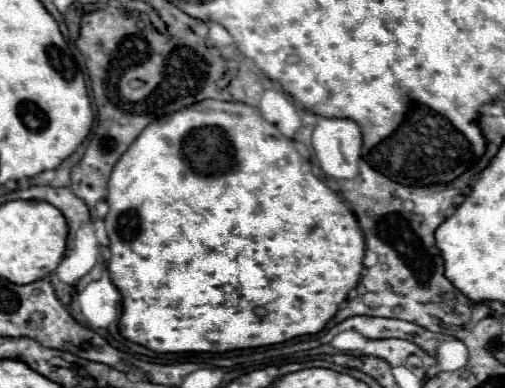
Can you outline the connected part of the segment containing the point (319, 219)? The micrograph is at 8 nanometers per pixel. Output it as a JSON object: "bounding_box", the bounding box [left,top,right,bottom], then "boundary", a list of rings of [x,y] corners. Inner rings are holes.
{"bounding_box":[104,99,366,353],"boundary":[[[206,99],[206,101],[200,101],[198,105],[192,105],[190,109],[182,109],[178,113],[172,113],[172,115],[164,115],[164,117],[158,117],[158,121],[150,123],[142,133],[140,137],[128,147],[128,151],[120,157],[120,161],[116,163],[112,175],[110,175],[110,181],[108,181],[108,197],[106,197],[106,203],[108,203],[108,215],[104,219],[106,223],[106,231],[108,231],[108,237],[110,237],[110,259],[108,259],[108,275],[110,279],[114,281],[114,285],[118,287],[118,291],[122,293],[122,305],[124,305],[124,311],[122,311],[122,317],[120,317],[120,333],[122,337],[126,337],[128,341],[134,341],[138,345],[144,345],[156,353],[184,353],[184,351],[194,351],[194,353],[226,353],[226,351],[234,351],[234,349],[252,349],[252,347],[266,347],[266,345],[276,345],[276,343],[284,343],[284,341],[290,341],[290,339],[296,339],[296,337],[302,337],[302,335],[316,335],[318,331],[322,331],[326,327],[326,323],[336,315],[338,307],[342,301],[346,301],[348,293],[358,285],[360,277],[362,277],[362,271],[364,271],[364,251],[366,251],[366,243],[364,243],[364,237],[362,237],[362,231],[360,231],[360,225],[356,221],[356,217],[350,213],[350,209],[344,205],[342,197],[328,189],[310,169],[310,163],[304,161],[300,157],[300,153],[296,151],[294,147],[294,141],[284,137],[276,125],[268,123],[262,113],[258,113],[256,107],[250,107],[246,103],[226,103],[226,101],[214,101],[214,99]],[[270,303],[276,303],[276,309],[256,309],[256,307],[266,307]]]}

